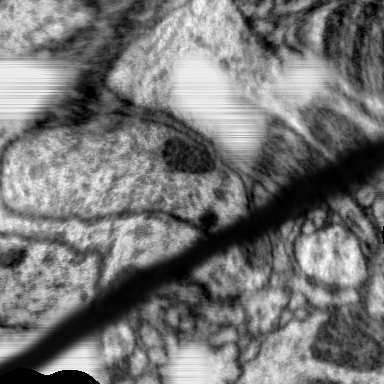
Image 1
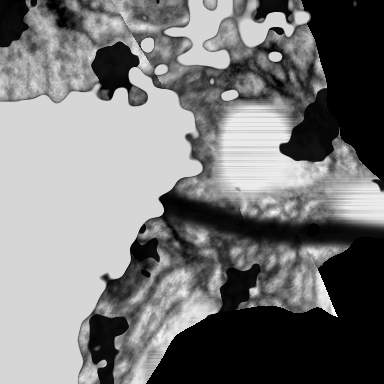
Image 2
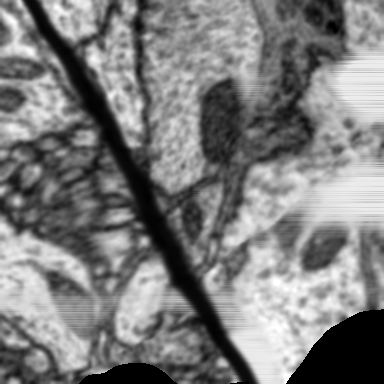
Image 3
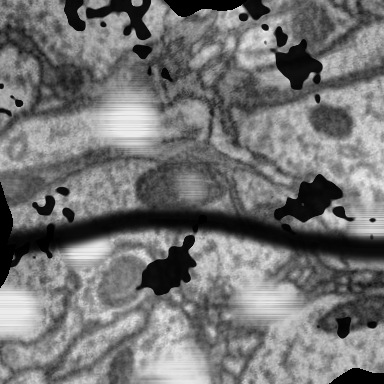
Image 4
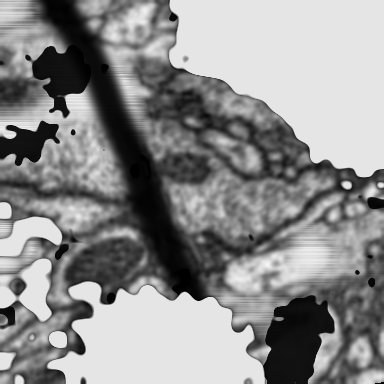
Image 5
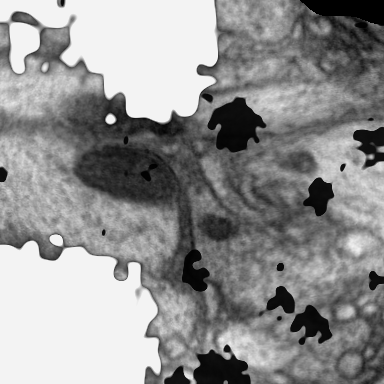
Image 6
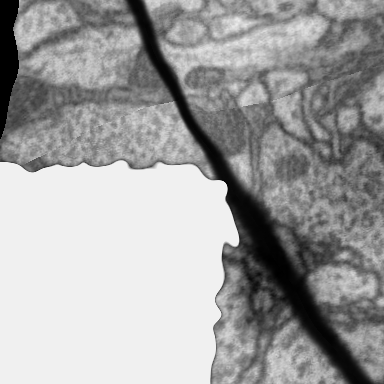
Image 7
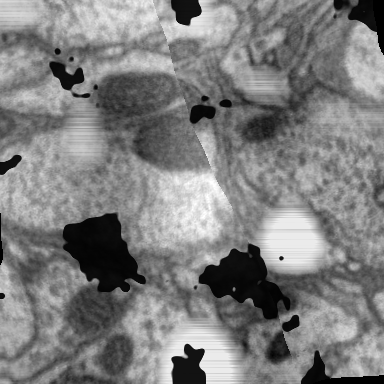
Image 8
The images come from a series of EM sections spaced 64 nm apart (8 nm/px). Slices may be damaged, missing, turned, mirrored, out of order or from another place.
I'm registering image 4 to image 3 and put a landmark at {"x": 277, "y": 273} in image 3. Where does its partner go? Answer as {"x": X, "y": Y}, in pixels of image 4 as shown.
{"x": 341, "y": 153}

